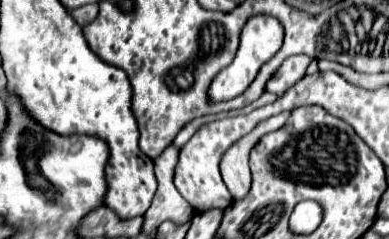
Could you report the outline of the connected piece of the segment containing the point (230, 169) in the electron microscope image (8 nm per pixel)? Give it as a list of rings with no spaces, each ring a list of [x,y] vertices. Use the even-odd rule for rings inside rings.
[[[282,112],[278,116],[272,116],[264,122],[260,122],[250,134],[246,134],[242,140],[238,140],[238,144],[234,144],[234,148],[230,148],[230,152],[226,152],[226,156],[222,158],[222,164],[220,164],[222,180],[234,200],[242,200],[250,190],[250,182],[252,182],[250,168],[248,168],[250,150],[256,146],[256,142],[264,134],[282,128],[288,118],[290,118],[290,112]]]

